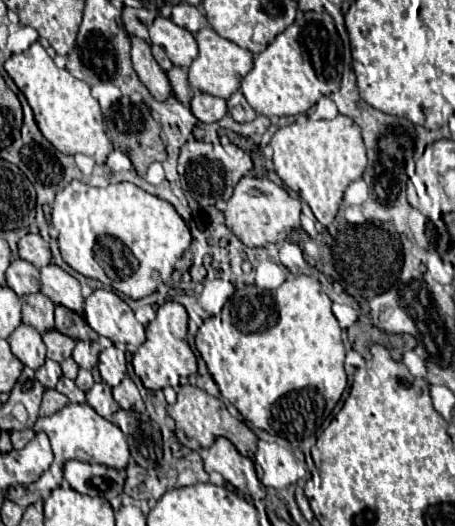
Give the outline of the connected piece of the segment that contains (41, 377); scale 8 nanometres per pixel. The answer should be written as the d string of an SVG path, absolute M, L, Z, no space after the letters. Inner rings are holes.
M45 360L45 364L35 372L35 378L45 386L45 388L55 388L59 378L61 378L61 366L53 360Z

